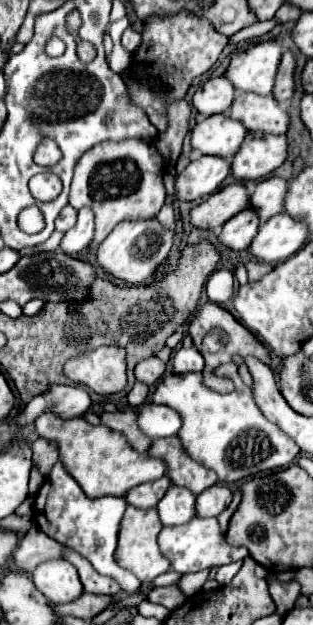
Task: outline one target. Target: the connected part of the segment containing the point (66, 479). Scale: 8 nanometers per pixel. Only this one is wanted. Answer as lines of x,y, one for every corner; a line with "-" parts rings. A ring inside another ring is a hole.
57,462
53,466
51,474
47,476
47,480
43,484
41,494
45,494
45,506
41,510
35,510
37,526
49,538
61,542
63,546
67,546
67,548
79,552
83,558
87,558
99,574
117,580
123,592
137,594
141,590
141,582
131,572
121,568
113,558
115,546
117,546
119,522
123,518
127,502
119,496
103,496
103,498
95,498
95,500
87,498
81,492
79,484
65,472
61,462

